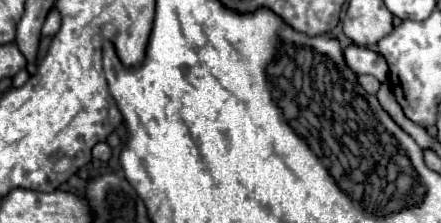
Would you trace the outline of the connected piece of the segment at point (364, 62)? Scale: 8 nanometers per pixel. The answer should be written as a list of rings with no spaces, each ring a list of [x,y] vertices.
[[[349,45],[349,47],[343,51],[343,55],[345,55],[345,61],[347,61],[347,67],[349,67],[353,73],[357,73],[357,75],[369,73],[369,75],[375,75],[381,83],[387,81],[387,77],[389,77],[389,67],[387,67],[387,61],[385,61],[379,53],[367,49],[367,47]]]

